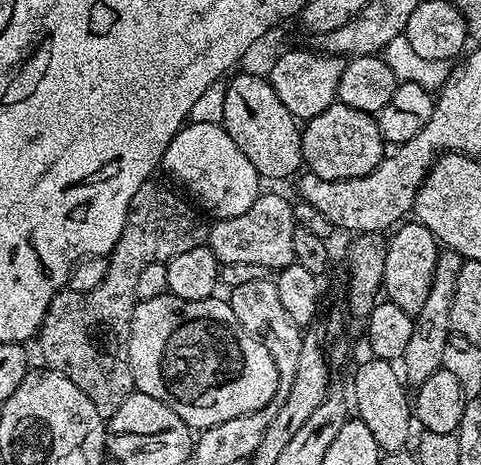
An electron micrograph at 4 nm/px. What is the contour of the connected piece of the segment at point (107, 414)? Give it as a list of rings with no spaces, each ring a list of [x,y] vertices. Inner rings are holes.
[[[155,183],[138,187],[128,208],[128,218],[122,227],[122,235],[108,257],[106,279],[102,279],[102,283],[94,287],[94,291],[76,293],[72,289],[65,288],[56,293],[38,334],[40,353],[44,356],[43,364],[66,375],[66,379],[70,379],[70,383],[74,383],[74,387],[81,389],[86,399],[90,399],[90,403],[98,407],[101,417],[105,419],[112,417],[114,411],[118,411],[118,407],[122,407],[124,400],[134,391],[128,358],[128,340],[132,316],[136,310],[134,286],[138,284],[138,274],[150,263],[159,261],[167,263],[170,259],[174,259],[174,255],[182,255],[182,251],[190,251],[190,247],[205,244],[208,240],[209,222],[203,221],[205,218],[198,212],[195,204],[185,200],[175,188],[172,189]]]

